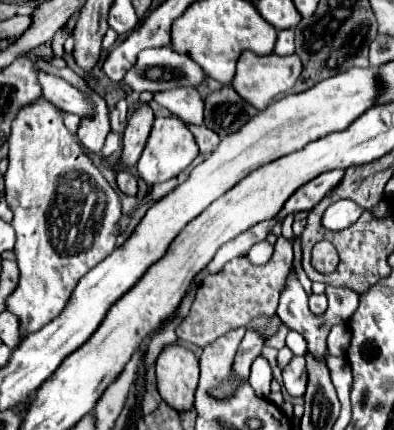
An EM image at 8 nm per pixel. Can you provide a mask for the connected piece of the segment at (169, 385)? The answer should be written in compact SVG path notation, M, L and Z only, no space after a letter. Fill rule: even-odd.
M167 344L157 356L155 370L161 398L179 412L189 410L199 380L199 360L195 354L181 344Z

